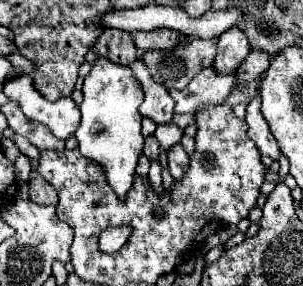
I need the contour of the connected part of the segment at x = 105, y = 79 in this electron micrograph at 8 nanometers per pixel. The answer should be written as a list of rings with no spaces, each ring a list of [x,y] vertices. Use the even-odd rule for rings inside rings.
[[[97,58],[91,72],[85,76],[81,92],[81,126],[75,132],[75,138],[79,142],[77,148],[81,156],[97,162],[105,170],[109,186],[119,196],[119,200],[125,200],[127,192],[133,186],[135,168],[145,142],[141,134],[141,114],[137,110],[141,106],[143,92],[137,86],[129,66],[117,66],[103,58]]]

